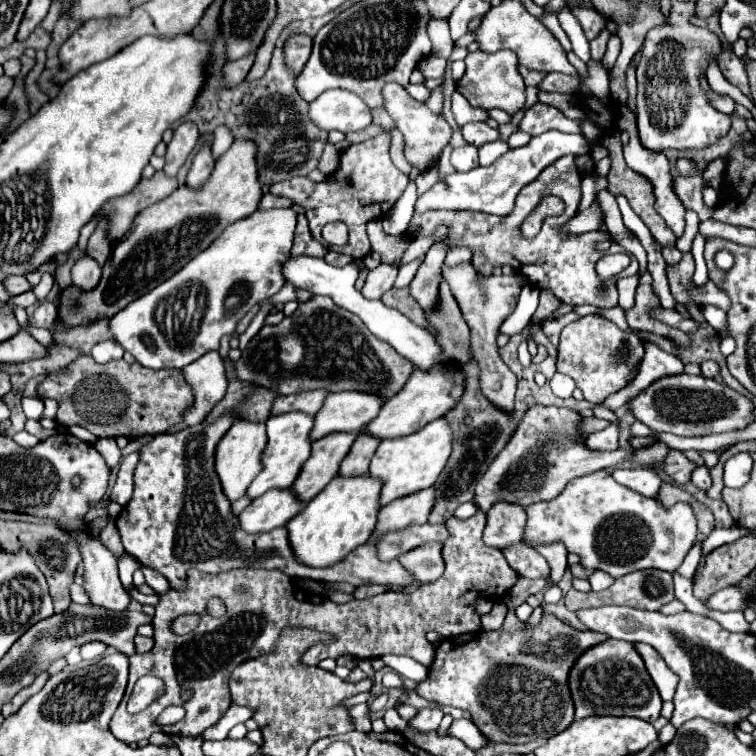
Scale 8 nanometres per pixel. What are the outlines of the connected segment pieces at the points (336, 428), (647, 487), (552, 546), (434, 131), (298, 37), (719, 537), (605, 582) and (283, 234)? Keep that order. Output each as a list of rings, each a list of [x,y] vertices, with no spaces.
[[[344,392],[328,394],[322,410],[314,416],[310,440],[320,440],[332,432],[356,432],[376,418],[382,400],[374,394]]]
[[[618,468],[612,472],[612,478],[618,484],[622,484],[642,496],[648,496],[648,498],[658,498],[658,492],[662,486],[660,476],[652,468],[638,468],[638,470],[620,470]]]
[[[550,542],[550,544],[536,544],[532,548],[538,550],[548,560],[548,564],[552,568],[552,582],[556,584],[568,566],[568,562],[566,562],[568,552],[564,550],[564,544],[562,542]]]
[[[388,82],[382,90],[382,98],[384,98],[384,110],[392,116],[392,120],[396,122],[396,128],[404,134],[406,140],[406,160],[416,166],[418,170],[424,170],[432,160],[440,158],[444,146],[448,144],[452,135],[452,128],[447,121],[440,115],[431,112],[418,100],[414,100],[400,84],[396,82]]]
[[[294,34],[284,42],[284,60],[286,66],[294,72],[294,76],[300,74],[304,64],[308,62],[312,52],[312,38],[304,38],[304,34]]]
[[[738,526],[712,530],[712,534],[710,534],[710,536],[704,540],[704,544],[702,544],[702,558],[700,558],[700,564],[698,564],[698,570],[696,570],[696,572],[700,572],[700,570],[704,568],[704,556],[706,556],[708,552],[712,552],[714,548],[718,548],[718,546],[722,546],[722,544],[728,544],[728,542],[732,542],[732,540],[738,540],[738,538],[742,538],[742,536],[746,536],[746,534],[748,534],[748,532],[742,530],[742,528],[738,528]]]
[[[594,572],[590,576],[590,586],[594,592],[600,592],[600,590],[606,590],[608,586],[612,586],[614,578],[610,574],[604,574],[604,572]]]
[[[292,208],[256,210],[226,226],[224,234],[188,266],[110,318],[110,338],[152,370],[182,370],[208,350],[218,350],[222,336],[232,334],[238,320],[254,304],[274,296],[286,282],[280,264],[292,248],[294,226],[296,212]]]

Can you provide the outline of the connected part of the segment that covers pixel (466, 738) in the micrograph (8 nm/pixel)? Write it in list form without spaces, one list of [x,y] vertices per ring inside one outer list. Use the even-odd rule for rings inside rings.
[[[468,718],[454,720],[452,726],[448,728],[448,734],[454,736],[454,738],[460,738],[472,750],[478,750],[478,748],[482,748],[482,746],[488,744],[488,740],[476,730],[476,726],[472,724],[472,720],[468,720]]]

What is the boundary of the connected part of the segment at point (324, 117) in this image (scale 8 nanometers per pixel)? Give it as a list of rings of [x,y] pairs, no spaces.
[[[326,90],[308,104],[308,118],[320,130],[360,132],[372,124],[370,108],[348,90]]]

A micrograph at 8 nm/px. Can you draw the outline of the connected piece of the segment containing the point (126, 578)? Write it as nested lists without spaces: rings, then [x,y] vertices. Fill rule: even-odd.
[[[122,558],[122,560],[118,562],[118,568],[120,568],[120,580],[122,580],[122,584],[124,584],[126,590],[132,590],[132,588],[134,588],[132,574],[134,574],[136,568],[140,568],[140,564],[136,566],[134,562],[136,562],[134,558]]]

